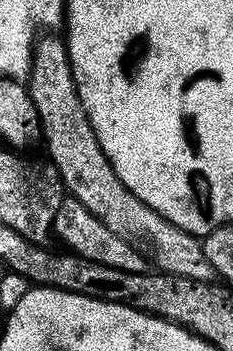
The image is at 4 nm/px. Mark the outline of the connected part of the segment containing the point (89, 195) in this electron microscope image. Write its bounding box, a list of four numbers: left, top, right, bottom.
[28,36,215,281]

